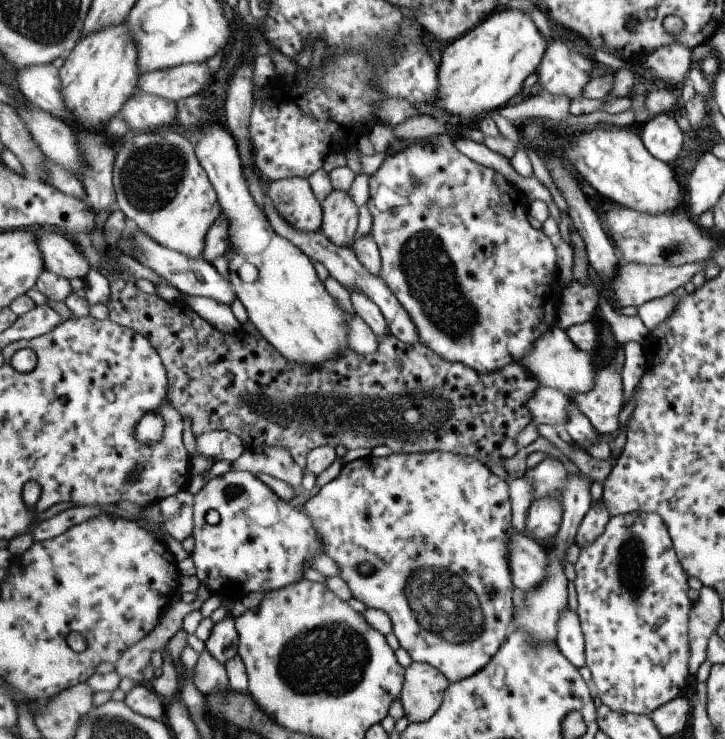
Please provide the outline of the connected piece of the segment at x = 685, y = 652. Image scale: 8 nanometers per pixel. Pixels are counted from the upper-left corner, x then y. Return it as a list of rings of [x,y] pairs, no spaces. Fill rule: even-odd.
[[[636,512],[620,514],[607,524],[605,532],[587,548],[580,548],[580,555],[574,564],[576,571],[575,588],[577,590],[578,613],[581,619],[586,640],[587,667],[592,675],[592,683],[598,689],[598,703],[605,704],[617,712],[629,712],[638,715],[650,715],[667,701],[675,697],[683,697],[685,678],[687,678],[687,662],[689,662],[689,642],[687,612],[692,610],[691,602],[687,600],[687,580],[680,562],[677,562],[676,551],[673,550],[672,539],[669,538],[667,524],[660,515],[655,513]]]

